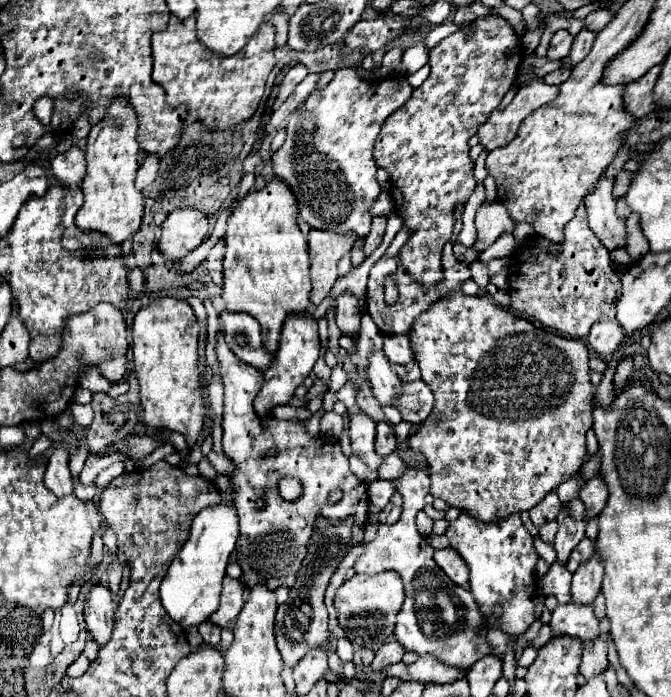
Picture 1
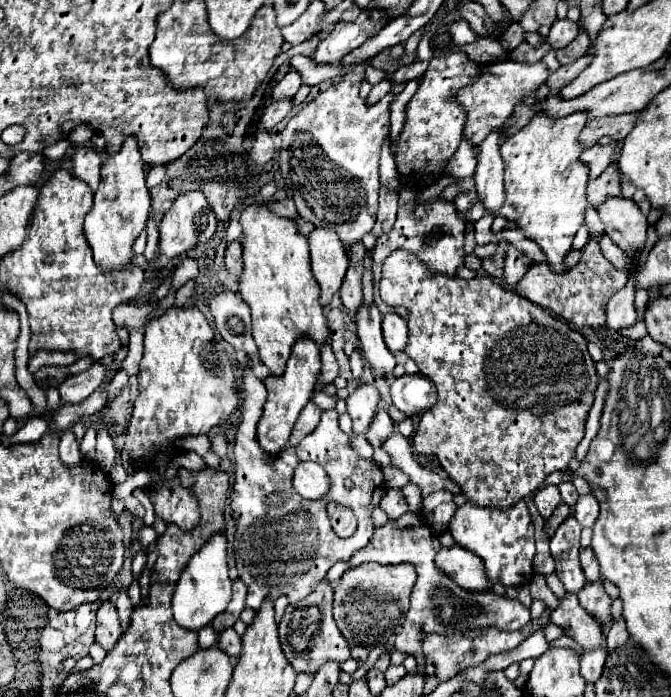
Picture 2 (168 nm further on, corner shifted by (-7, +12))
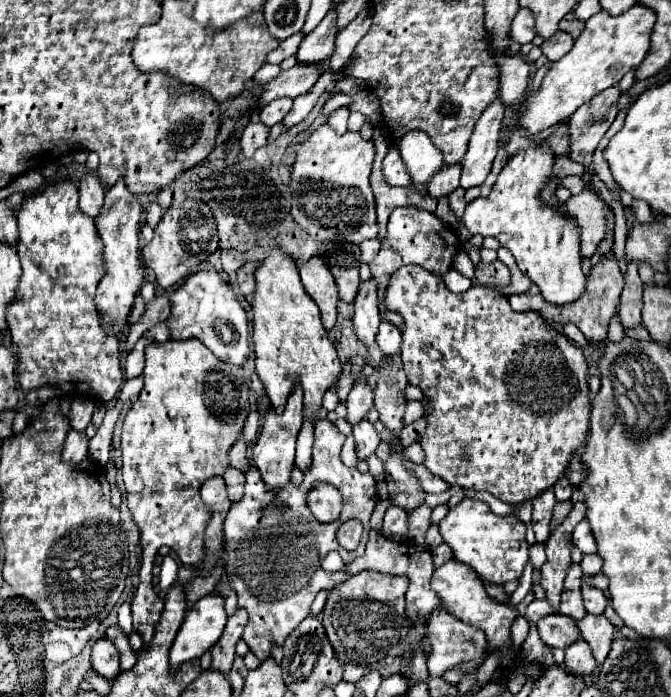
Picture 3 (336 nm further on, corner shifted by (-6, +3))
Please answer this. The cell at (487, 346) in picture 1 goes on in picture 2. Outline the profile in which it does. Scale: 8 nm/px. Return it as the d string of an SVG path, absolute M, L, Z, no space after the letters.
M394 250L386 262L384 262L384 270L382 270L382 280L380 280L380 296L388 306L404 306L408 308L408 330L410 330L410 338L408 338L408 346L406 346L406 354L418 364L420 374L428 376L438 392L438 402L420 416L420 424L418 430L412 436L412 446L416 452L420 454L432 454L440 460L442 468L446 470L446 474L462 488L462 494L480 506L488 506L488 508L510 508L514 504L518 504L522 498L532 496L546 480L548 474L552 472L566 472L570 460L576 456L576 446L580 444L580 440L584 438L584 426L586 426L586 418L588 418L588 410L594 402L594 392L598 386L598 374L596 374L596 364L590 358L588 346L586 346L586 338L582 332L570 328L566 322L558 320L556 316L552 316L550 312L546 312L544 308L540 308L538 304L514 294L512 290L506 290L504 286L500 286L494 278L490 276L476 276L472 280L464 280L460 276L442 276L442 274L430 274L428 268L424 266L422 260L418 260L414 254L406 252L406 250Z

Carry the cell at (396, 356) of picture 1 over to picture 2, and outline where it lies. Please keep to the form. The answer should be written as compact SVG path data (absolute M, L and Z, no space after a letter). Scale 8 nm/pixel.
M386 314L382 318L382 332L384 332L384 340L386 340L386 346L390 348L390 352L400 352L406 348L408 326L402 316Z

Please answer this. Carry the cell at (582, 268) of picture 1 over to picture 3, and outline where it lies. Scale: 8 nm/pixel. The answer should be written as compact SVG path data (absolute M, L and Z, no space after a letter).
M601 259L593 269L591 273L587 275L587 289L583 293L583 297L575 303L569 303L569 305L551 305L547 301L543 301L539 289L535 285L531 285L531 289L527 293L515 293L509 297L509 305L515 309L515 311L537 311L541 317L545 317L547 321L555 321L555 323L575 323L581 333L585 335L585 339L589 343L601 343L607 339L607 325L609 325L609 319L615 315L617 311L617 305L619 305L619 295L621 295L621 289L623 289L623 273L619 271L619 265L615 259Z

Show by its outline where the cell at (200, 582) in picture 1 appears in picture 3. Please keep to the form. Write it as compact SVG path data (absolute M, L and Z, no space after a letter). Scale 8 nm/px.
M207 595L185 613L185 621L169 651L169 665L173 671L187 661L199 659L219 641L227 623L223 603L223 597Z

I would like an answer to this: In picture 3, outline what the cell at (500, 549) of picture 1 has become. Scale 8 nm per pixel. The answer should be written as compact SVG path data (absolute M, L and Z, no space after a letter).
M465 497L457 507L449 509L449 513L437 523L443 541L453 549L453 557L465 565L469 565L485 583L507 583L511 579L519 579L523 567L529 559L527 541L525 541L525 523L519 515L495 515L485 501L475 497Z

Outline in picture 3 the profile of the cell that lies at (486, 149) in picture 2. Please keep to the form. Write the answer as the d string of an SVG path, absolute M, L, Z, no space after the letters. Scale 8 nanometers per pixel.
M497 97L479 117L475 131L469 139L469 149L461 161L463 173L461 173L461 187L475 187L485 181L485 177L491 173L493 159L499 149L499 131L503 121L503 101Z

